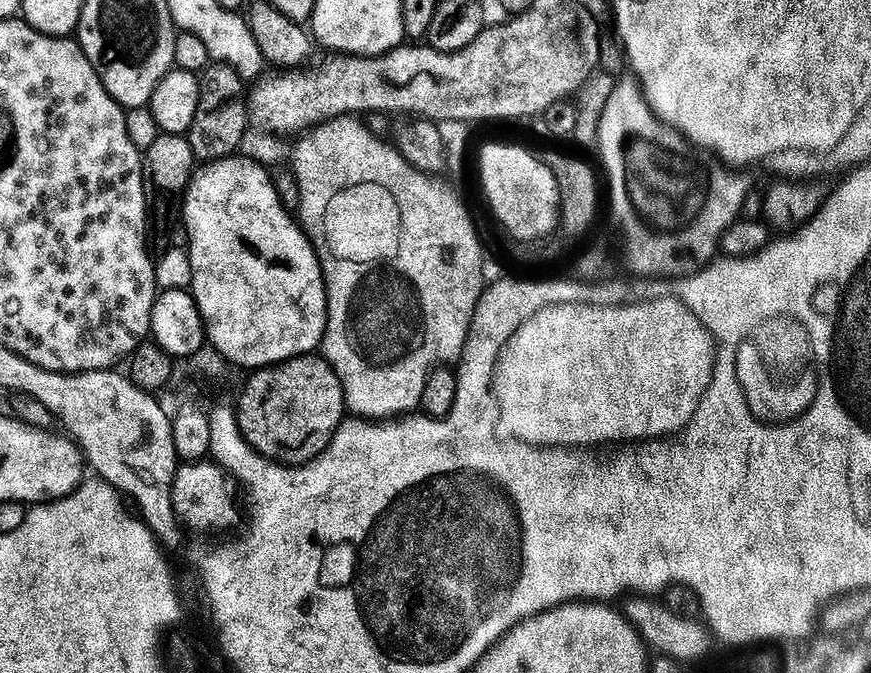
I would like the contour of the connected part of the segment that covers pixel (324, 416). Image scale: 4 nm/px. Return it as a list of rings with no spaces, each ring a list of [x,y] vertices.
[[[320,354],[296,356],[273,367],[263,377],[262,383],[268,389],[265,396],[271,399],[258,408],[258,414],[264,419],[264,436],[272,440],[273,450],[293,456],[296,462],[307,462],[321,456],[349,411],[348,393],[335,363]]]

